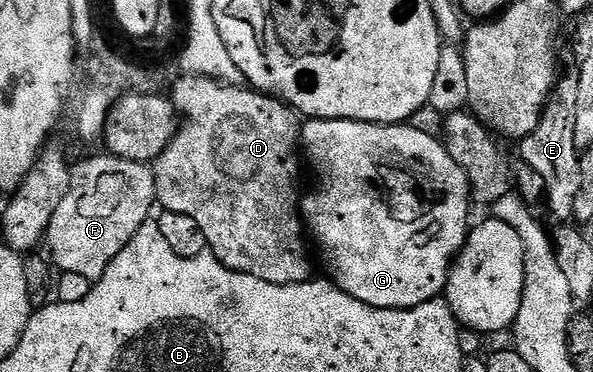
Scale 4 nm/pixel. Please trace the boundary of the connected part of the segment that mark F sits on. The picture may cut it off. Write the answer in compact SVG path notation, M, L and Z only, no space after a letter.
M112 156L104 157L89 158L86 162L72 167L69 191L67 196L63 196L59 208L55 208L55 216L51 216L51 224L47 231L47 246L49 242L47 254L54 267L61 274L75 272L78 276L87 276L87 280L91 283L101 278L103 272L107 272L111 260L115 260L115 256L123 252L123 248L137 235L141 225L150 221L152 214L149 213L157 202L153 171L146 163L128 162Z

